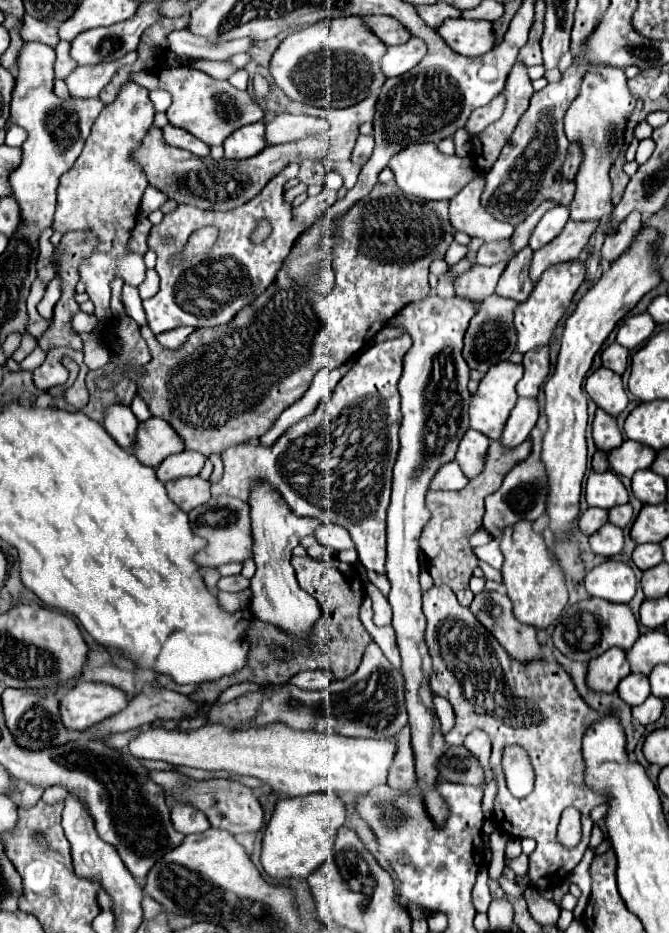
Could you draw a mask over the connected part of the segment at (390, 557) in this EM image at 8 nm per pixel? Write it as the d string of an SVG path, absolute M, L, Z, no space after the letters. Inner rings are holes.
M429 294L419 302L407 304L393 322L413 338L413 348L403 358L403 376L399 380L403 422L399 430L399 456L393 468L393 494L387 512L387 578L391 592L387 596L393 608L393 628L401 650L401 670L405 676L405 700L411 726L411 746L415 756L417 784L423 792L423 802L431 820L439 826L447 822L449 808L437 792L439 772L437 764L447 752L439 720L433 708L433 692L429 688L431 656L425 644L425 616L421 612L419 588L419 534L429 522L431 512L425 504L425 494L435 472L455 458L459 440L469 430L469 402L467 390L469 366L461 356L463 336L469 320L475 316L475 304L461 296L439 298Z

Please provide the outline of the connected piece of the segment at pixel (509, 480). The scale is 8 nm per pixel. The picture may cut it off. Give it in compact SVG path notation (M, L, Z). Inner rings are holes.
M541 412L537 420L537 428L531 432L533 440L533 450L531 456L523 462L519 462L503 480L501 488L487 496L485 500L485 518L483 518L483 528L491 536L501 536L505 526L511 526L519 520L537 520L545 512L545 502L547 502L547 472L541 462L541 444L543 444L543 434L547 432L547 418Z

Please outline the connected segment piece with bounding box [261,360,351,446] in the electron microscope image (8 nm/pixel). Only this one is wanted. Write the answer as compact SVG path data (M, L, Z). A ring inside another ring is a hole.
M351 360L347 364L343 364L341 368L335 370L321 370L319 374L315 374L309 392L303 396L303 400L297 400L297 404L293 404L291 408L287 408L287 412L283 412L283 416L279 416L279 420L273 424L273 428L261 436L261 446L271 446L275 444L275 440L295 422L303 420L305 416L309 416L317 404L331 396L335 386L339 384L339 380L347 374L347 370L351 370Z

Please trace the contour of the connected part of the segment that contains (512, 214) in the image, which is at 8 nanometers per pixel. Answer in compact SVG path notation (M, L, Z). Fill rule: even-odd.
M571 66L563 72L563 80L557 84L547 84L543 90L535 92L527 112L521 116L509 144L503 148L501 156L487 172L487 186L481 198L485 208L501 208L501 220L511 222L511 226L521 224L543 200L557 200L561 204L571 204L575 194L575 180L557 180L557 172L565 162L569 140L563 132L563 116L569 104L579 94L579 80L587 68Z

